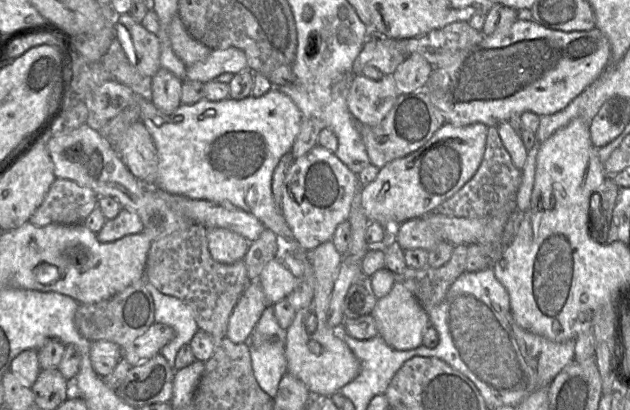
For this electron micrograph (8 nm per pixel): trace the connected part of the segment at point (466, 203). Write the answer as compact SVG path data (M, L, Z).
M496 127L487 131L486 147L482 162L474 176L452 197L442 202L434 211L449 217L486 219L500 209L507 200L515 199L522 182L522 170L515 167L504 147Z

